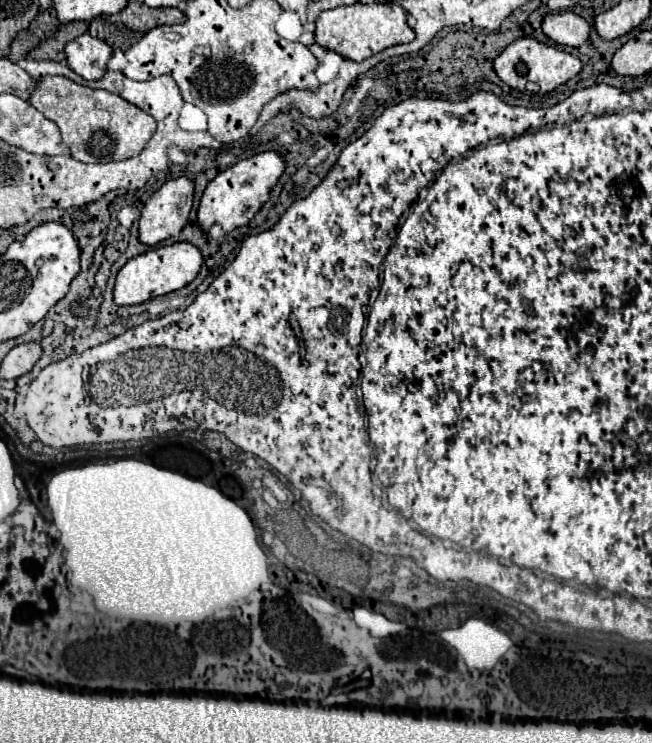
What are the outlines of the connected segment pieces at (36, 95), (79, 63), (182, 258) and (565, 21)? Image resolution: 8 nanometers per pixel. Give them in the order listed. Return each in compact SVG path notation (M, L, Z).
M66 77L40 79L28 103L60 127L62 141L72 149L72 157L84 163L110 163L136 157L156 133L156 121L140 107L116 93L90 89Z
M84 33L66 45L66 57L68 67L84 79L102 79L112 57L112 49L104 41Z
M172 243L166 247L150 249L144 255L138 255L130 259L116 275L116 285L114 285L114 303L116 305L140 305L148 299L178 291L186 287L200 271L204 259L200 251L190 245L190 243Z
M572 11L548 13L542 19L542 33L560 45L580 47L590 33L590 25Z

